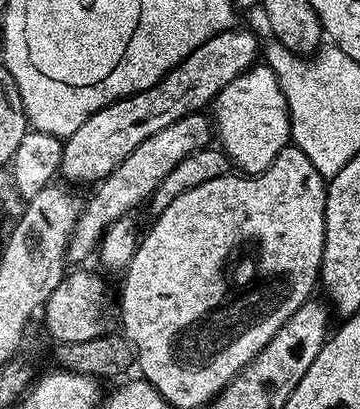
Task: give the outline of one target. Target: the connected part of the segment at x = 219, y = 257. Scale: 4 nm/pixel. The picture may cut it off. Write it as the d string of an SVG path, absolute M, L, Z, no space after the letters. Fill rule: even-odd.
M295 146L285 147L281 153L271 162L269 168L263 170L257 175L250 175L246 178L244 175L226 174L215 178L211 182L203 182L203 186L195 186L191 190L187 190L183 194L179 194L179 198L175 198L175 202L171 202L171 206L167 206L167 210L163 210L163 214L156 217L152 222L153 229L149 233L140 237L137 252L131 258L128 268L124 269L123 276L125 276L125 285L121 288L121 324L125 327L125 336L129 339L129 344L133 348L157 348L160 352L159 362L169 376L169 378L178 384L181 388L201 388L212 385L214 382L221 380L222 377L228 375L233 368L238 368L255 350L259 350L259 346L267 346L267 342L271 342L271 338L279 330L279 326L283 326L283 322L287 322L287 318L279 318L279 316L255 316L255 318L269 318L269 320L249 320L243 326L243 332L229 332L227 344L225 348L211 348L211 356L207 356L207 368L203 368L199 372L197 364L195 364L195 374L189 372L179 372L181 368L173 364L171 356L168 356L169 344L171 338L177 334L177 330L181 326L185 326L189 320L195 320L197 316L203 316L203 312L213 306L219 296L221 296L221 286L217 286L219 274L221 274L221 264L225 262L227 254L231 252L231 248L235 244L239 244L241 240L245 240L243 236L257 236L255 240L261 244L261 256L263 256L263 266L271 268L271 270L279 270L279 272L287 272L289 276L293 276L293 280L319 280L319 273L321 270L321 259L323 258L323 246L325 245L325 194L327 191L326 177L319 174L319 170L315 170L315 166L311 166L311 158L307 158L307 154L303 154Z

